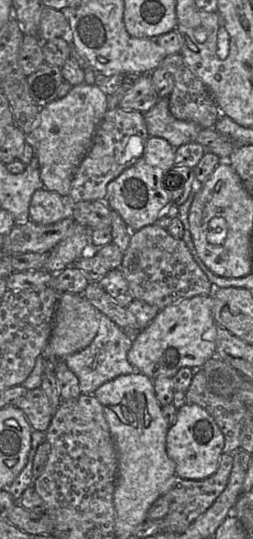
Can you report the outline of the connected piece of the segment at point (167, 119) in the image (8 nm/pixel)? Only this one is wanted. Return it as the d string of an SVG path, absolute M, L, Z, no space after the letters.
M163 97L147 112L143 113L150 136L166 139L173 148L194 142L202 129L192 121L175 118L169 110L169 98Z

